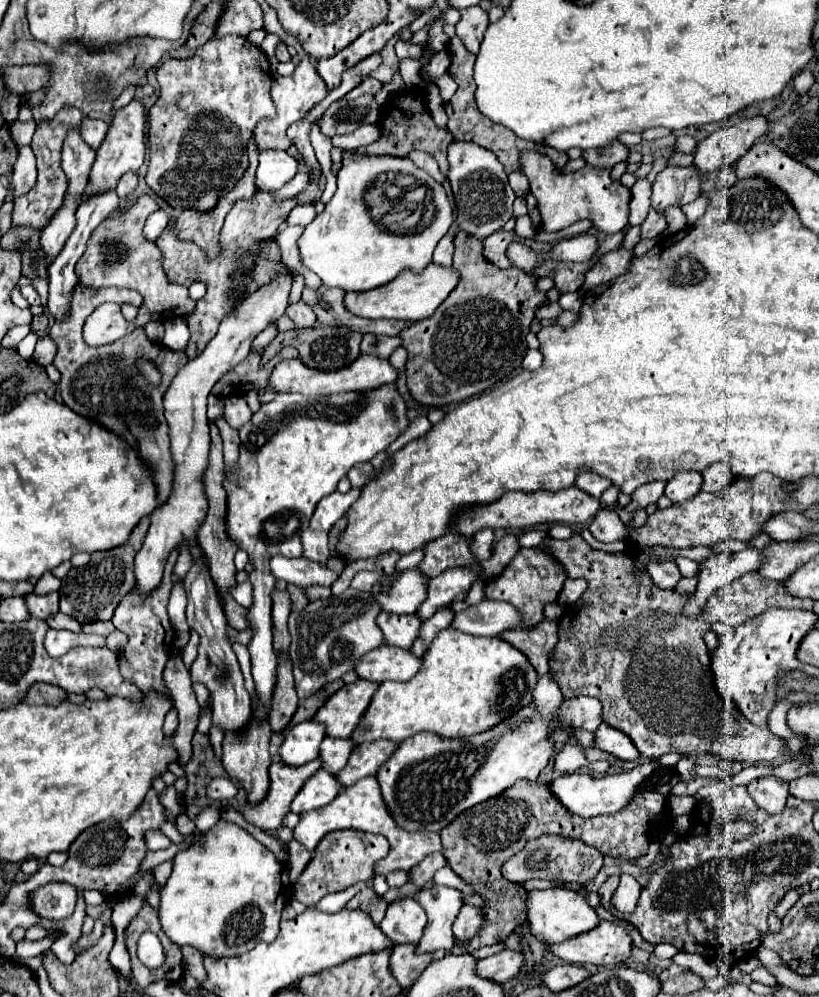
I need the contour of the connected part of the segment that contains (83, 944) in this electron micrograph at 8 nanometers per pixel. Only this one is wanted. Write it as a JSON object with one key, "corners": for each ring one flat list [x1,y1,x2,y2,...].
{"corners":[[95,920,93,931,88,935,82,935,78,941,74,944,76,954,79,954,82,950,87,950,99,940,102,936,104,925,101,920]]}

